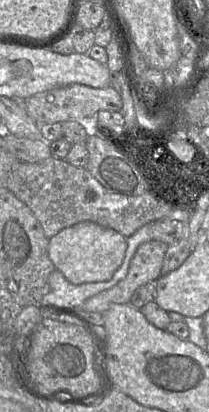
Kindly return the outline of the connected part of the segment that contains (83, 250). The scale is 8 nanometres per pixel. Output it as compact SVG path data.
M91 221L64 228L48 241L48 255L55 269L74 285L111 279L124 260L126 249L124 236Z

